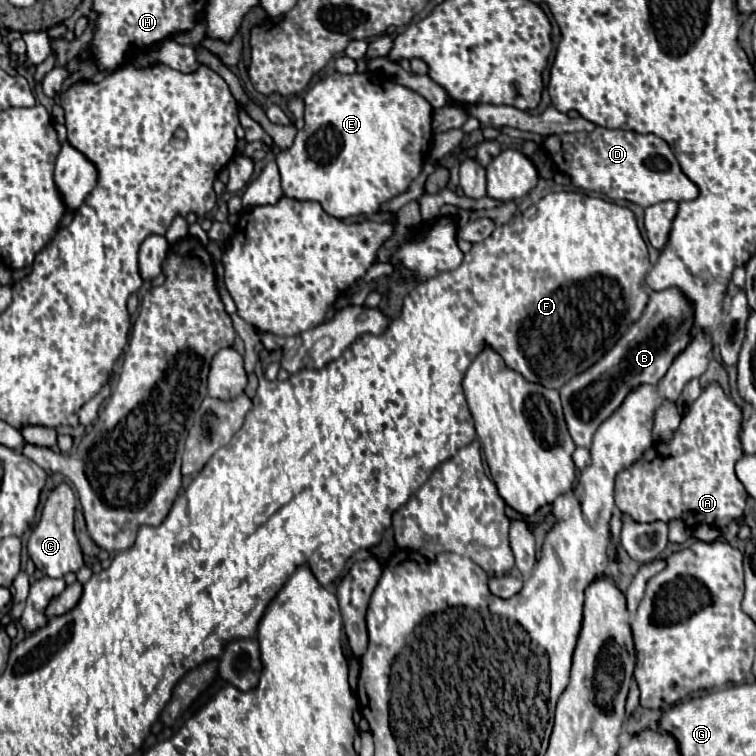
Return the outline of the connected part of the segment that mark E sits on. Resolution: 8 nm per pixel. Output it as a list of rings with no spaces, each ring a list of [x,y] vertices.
[[[340,74],[314,84],[304,96],[304,128],[296,134],[292,148],[276,156],[284,196],[316,200],[336,218],[372,214],[388,200],[404,194],[420,176],[426,152],[433,138],[432,106],[414,90],[374,74]]]

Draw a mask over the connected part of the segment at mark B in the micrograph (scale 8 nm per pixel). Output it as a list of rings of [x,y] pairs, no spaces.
[[[676,288],[662,292],[650,290],[648,298],[642,318],[634,322],[634,326],[630,326],[630,330],[594,366],[590,366],[590,370],[576,374],[560,390],[566,426],[576,446],[590,446],[596,428],[622,404],[632,388],[640,384],[658,384],[670,362],[690,340],[692,308],[682,292]]]

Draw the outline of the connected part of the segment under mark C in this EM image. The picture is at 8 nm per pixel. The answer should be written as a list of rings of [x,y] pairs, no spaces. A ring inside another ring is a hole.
[[[60,482],[54,490],[48,492],[46,504],[42,508],[40,520],[30,532],[28,544],[30,544],[30,558],[36,564],[36,568],[52,578],[60,578],[66,572],[78,572],[82,566],[82,550],[78,546],[76,534],[74,534],[74,506],[76,506],[76,496],[70,490],[68,484]]]

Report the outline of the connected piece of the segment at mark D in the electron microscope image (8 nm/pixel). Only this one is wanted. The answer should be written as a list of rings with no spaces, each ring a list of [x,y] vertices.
[[[594,128],[594,132],[552,134],[542,142],[556,168],[570,176],[572,184],[580,190],[606,194],[612,200],[628,200],[642,208],[664,200],[694,200],[698,188],[690,182],[668,144],[654,134],[636,134],[626,130]]]

